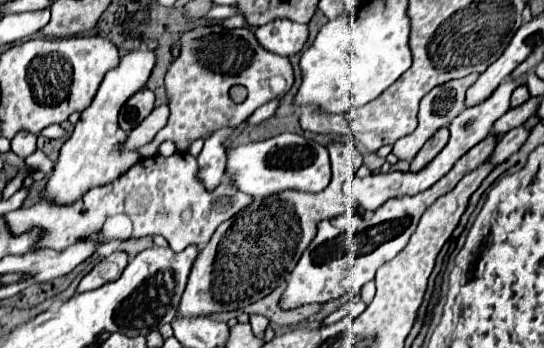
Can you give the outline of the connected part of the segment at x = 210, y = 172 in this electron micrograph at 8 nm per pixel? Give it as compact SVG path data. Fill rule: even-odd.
M219 129L215 131L209 139L205 139L205 145L201 153L197 155L197 165L199 165L199 181L207 191L213 191L223 177L225 171L225 143L231 137L233 129Z

